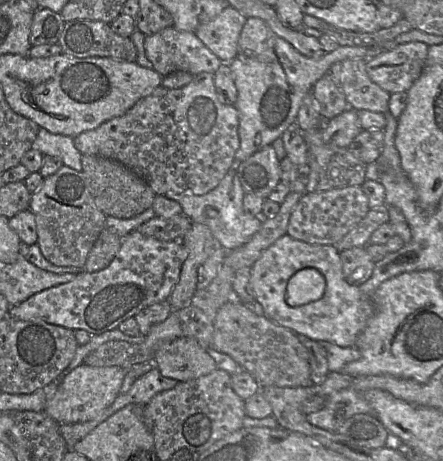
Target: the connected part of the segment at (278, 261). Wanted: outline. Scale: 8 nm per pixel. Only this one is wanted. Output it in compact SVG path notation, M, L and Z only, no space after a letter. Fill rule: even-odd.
M285 234L265 249L251 268L250 284L255 294L256 309L278 325L284 326L298 336L306 336L320 343L333 343L340 347L356 347L358 337L373 313L371 297L365 296L359 286L350 285L345 279L338 250L334 245L310 244ZM303 268L316 268L325 279L323 295L307 304L290 306L286 300L289 279Z

